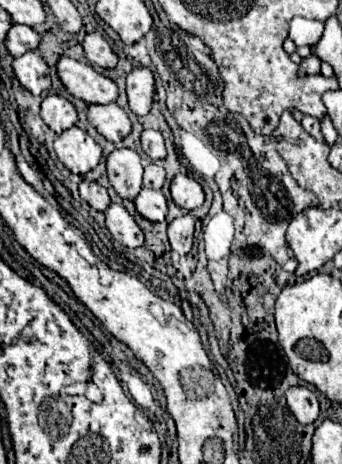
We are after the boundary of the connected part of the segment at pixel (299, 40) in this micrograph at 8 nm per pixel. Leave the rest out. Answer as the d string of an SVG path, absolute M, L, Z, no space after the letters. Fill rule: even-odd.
M296 16L290 22L290 38L296 46L312 46L320 40L324 32L324 22L310 20L304 16Z

